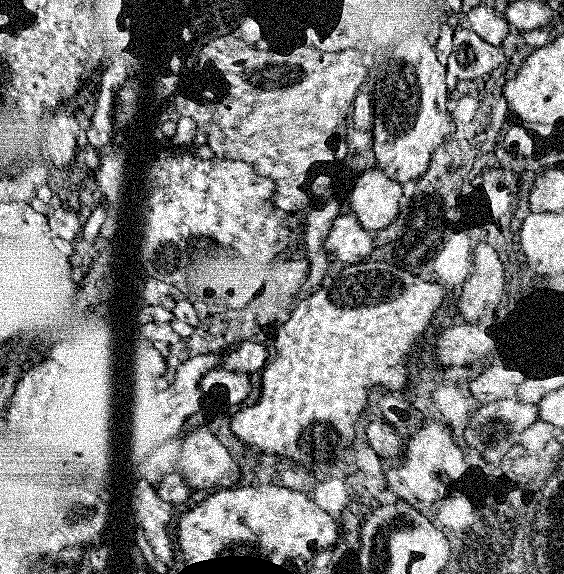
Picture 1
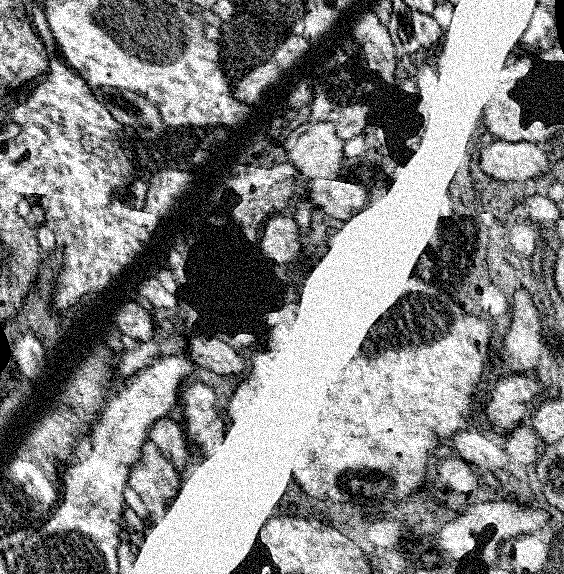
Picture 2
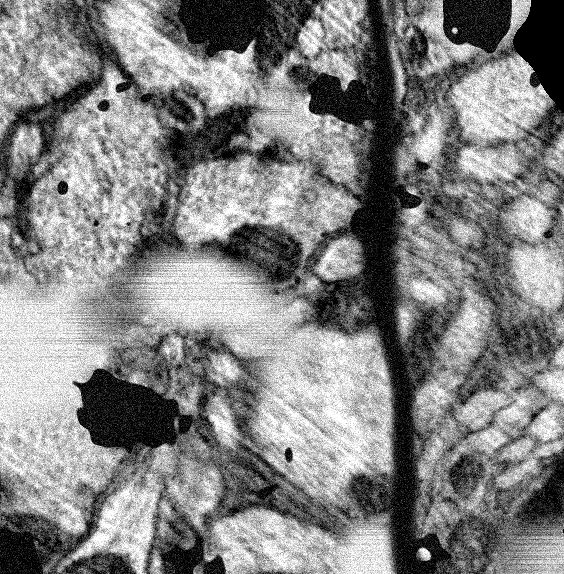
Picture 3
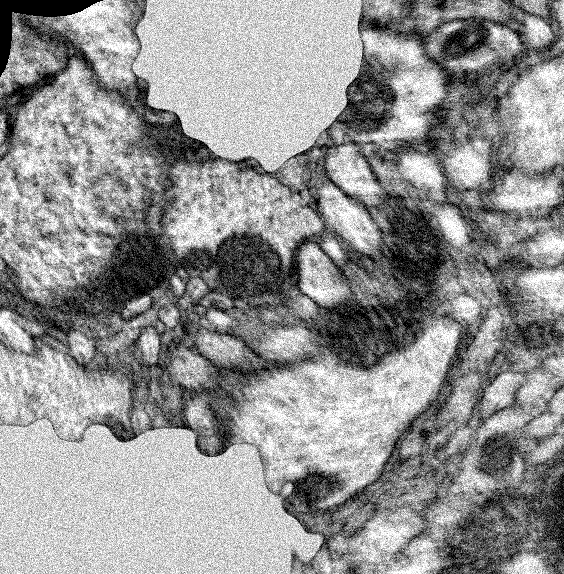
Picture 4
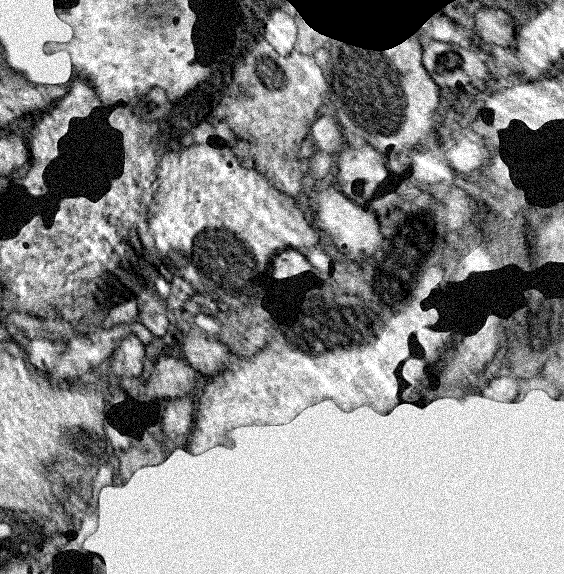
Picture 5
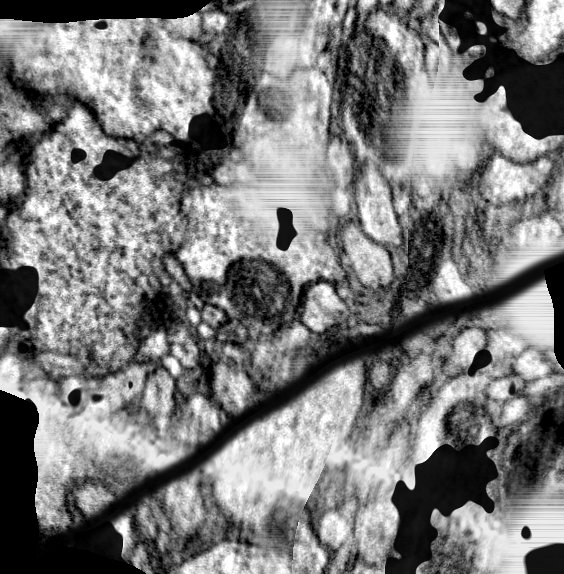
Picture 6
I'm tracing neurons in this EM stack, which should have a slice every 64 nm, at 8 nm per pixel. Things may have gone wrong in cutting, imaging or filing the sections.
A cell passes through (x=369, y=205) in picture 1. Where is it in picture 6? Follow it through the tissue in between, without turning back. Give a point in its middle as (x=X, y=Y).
(x=374, y=198)

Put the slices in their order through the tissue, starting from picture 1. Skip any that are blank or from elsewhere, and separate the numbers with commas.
1, 2, 3, 4, 5, 6

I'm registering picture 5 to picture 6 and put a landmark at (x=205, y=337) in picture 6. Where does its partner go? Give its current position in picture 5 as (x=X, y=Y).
(x=175, y=308)

